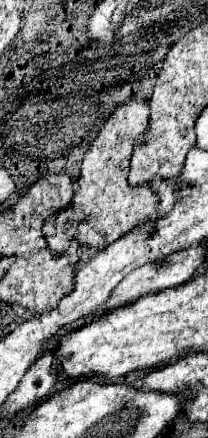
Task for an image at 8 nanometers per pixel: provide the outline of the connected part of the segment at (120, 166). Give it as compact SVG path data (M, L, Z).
M129 100L119 106L111 120L105 122L93 146L83 158L81 176L75 184L75 196L67 212L57 214L43 226L43 236L47 246L55 256L67 250L73 240L85 242L87 248L103 250L127 232L151 222L157 216L157 196L149 188L129 188L127 174L131 152L143 142L149 128L149 104L141 100Z

